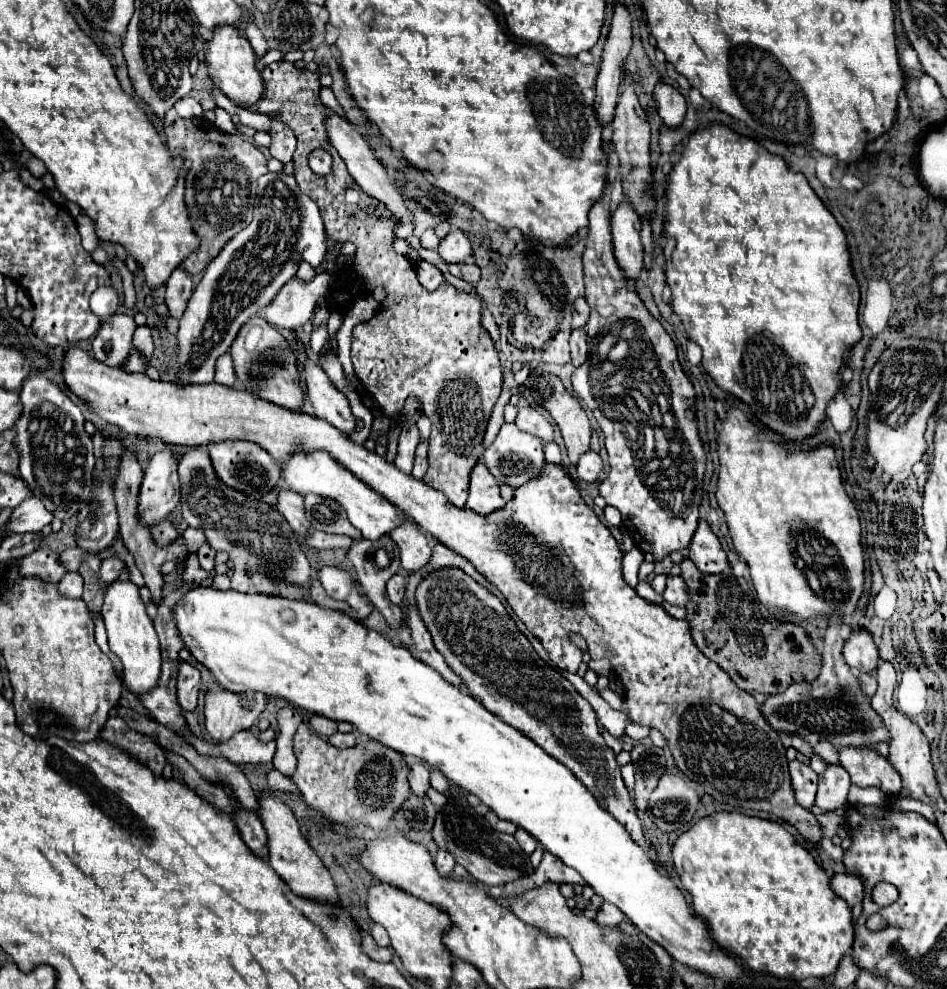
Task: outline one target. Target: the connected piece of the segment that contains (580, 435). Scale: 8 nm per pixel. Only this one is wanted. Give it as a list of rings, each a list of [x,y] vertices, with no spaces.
[[[532,377],[532,381],[534,383],[528,383],[528,389],[532,391],[534,401],[540,403],[558,423],[568,449],[568,457],[576,465],[578,459],[590,451],[592,425],[586,411],[562,383],[554,383],[554,377],[548,381]]]

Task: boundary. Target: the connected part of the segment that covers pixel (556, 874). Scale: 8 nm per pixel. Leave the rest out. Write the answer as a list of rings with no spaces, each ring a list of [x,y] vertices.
[[[544,851],[544,859],[540,863],[540,867],[532,873],[532,877],[524,877],[524,881],[520,885],[516,885],[516,893],[528,889],[528,881],[534,881],[534,887],[540,887],[544,883],[570,883],[570,885],[586,885],[587,883],[580,877],[578,871],[574,871],[572,867],[564,865],[556,855]]]

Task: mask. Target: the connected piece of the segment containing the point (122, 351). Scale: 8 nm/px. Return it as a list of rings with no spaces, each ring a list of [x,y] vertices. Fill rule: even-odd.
[[[114,313],[106,321],[102,321],[92,343],[94,357],[104,365],[120,367],[130,353],[134,329],[136,323],[126,313]]]

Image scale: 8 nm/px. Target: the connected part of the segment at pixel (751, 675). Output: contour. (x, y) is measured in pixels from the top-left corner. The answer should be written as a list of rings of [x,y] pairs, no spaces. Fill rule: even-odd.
[[[688,557],[682,559],[680,571],[692,597],[692,607],[686,609],[698,649],[720,665],[740,689],[768,697],[784,693],[792,683],[810,683],[820,675],[822,655],[808,633],[800,625],[762,617],[756,599],[732,573],[702,573]]]

